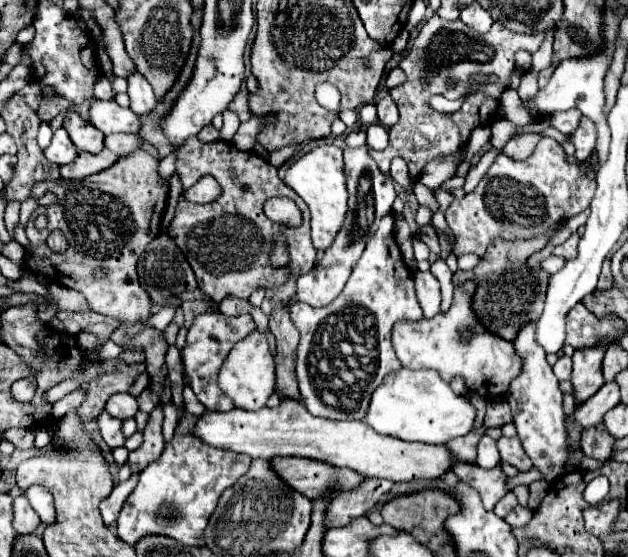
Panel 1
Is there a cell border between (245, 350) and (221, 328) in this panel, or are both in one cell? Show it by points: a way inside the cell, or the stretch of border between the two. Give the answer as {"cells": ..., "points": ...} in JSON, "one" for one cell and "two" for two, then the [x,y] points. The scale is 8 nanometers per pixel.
{"cells":"two","points":[[218,379],[221,368],[229,357],[229,352],[237,345],[237,342],[240,342],[247,334],[257,329]]}

